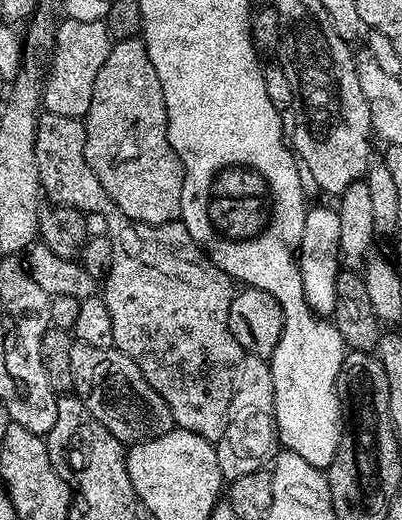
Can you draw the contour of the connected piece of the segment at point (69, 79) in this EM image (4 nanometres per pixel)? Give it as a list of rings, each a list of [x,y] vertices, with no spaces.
[[[64,17],[55,33],[55,48],[49,59],[49,69],[43,83],[42,109],[48,114],[86,119],[89,104],[93,100],[93,84],[105,56],[109,56],[113,39],[107,30],[106,21],[86,22]]]

